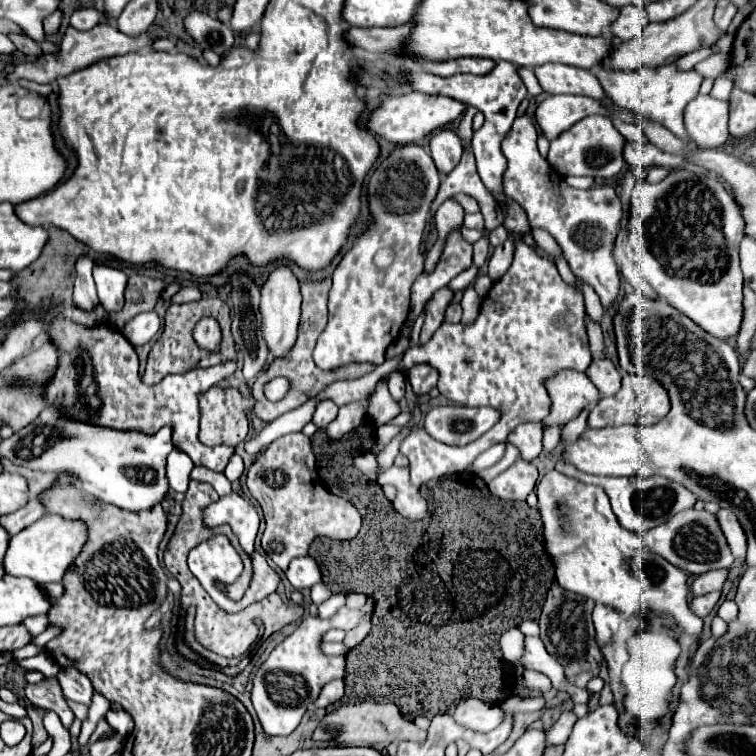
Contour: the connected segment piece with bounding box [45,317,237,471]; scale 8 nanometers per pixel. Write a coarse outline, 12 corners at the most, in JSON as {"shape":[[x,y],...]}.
{"shape":[[55,317],[47,399],[95,425],[155,433],[223,471],[235,447],[201,445],[197,397],[235,363],[147,387],[107,325]]}

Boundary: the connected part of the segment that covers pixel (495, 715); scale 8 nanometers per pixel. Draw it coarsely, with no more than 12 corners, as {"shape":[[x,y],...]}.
{"shape":[[473,697],[449,709],[461,725],[491,731],[505,719],[501,707]]}

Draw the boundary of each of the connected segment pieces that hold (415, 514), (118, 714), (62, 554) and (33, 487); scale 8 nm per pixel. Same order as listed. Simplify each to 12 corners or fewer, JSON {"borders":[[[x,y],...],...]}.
{"borders":[[[393,465],[377,482],[397,488],[393,507],[407,519],[425,519],[427,501],[409,481],[409,468]],[[111,709],[107,721],[123,737],[133,731],[133,719],[123,709]],[[45,515],[13,535],[5,571],[61,581],[87,543],[81,519]],[[21,471],[29,483],[31,497],[41,497],[57,481],[57,475]]]}

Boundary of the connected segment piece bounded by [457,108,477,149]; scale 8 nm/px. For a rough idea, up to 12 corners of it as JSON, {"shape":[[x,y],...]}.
{"shape":[[467,109],[457,137],[469,149],[473,136],[472,119],[477,109]]}

